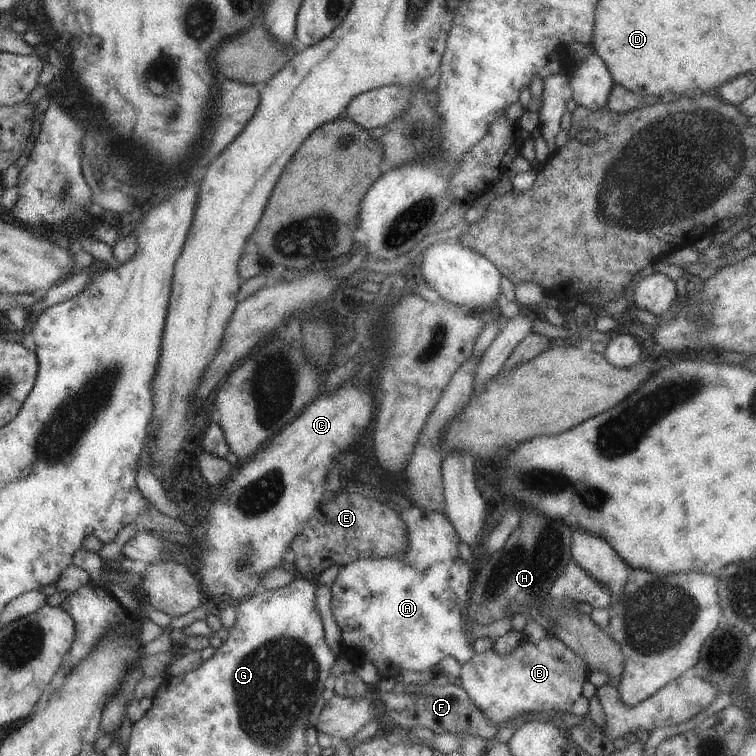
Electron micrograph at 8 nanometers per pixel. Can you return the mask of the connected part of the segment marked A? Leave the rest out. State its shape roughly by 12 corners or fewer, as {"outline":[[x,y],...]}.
{"outline":[[399,510],[401,556],[344,564],[340,644],[380,678],[473,649],[473,570],[441,512]]}

